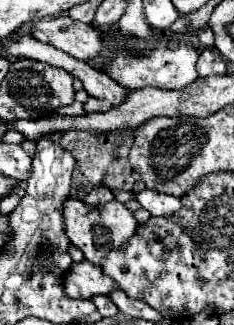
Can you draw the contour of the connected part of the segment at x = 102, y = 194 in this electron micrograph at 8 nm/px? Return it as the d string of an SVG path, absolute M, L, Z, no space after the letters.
M94 188L94 190L90 190L90 192L82 198L82 202L84 202L84 204L90 204L90 206L106 204L106 202L110 202L110 200L114 200L114 194L112 194L112 190L108 190L108 188Z

